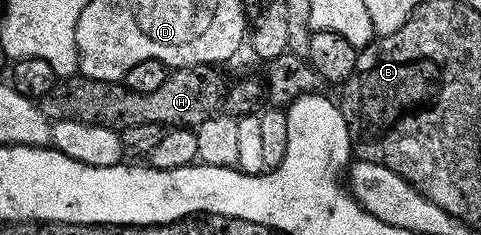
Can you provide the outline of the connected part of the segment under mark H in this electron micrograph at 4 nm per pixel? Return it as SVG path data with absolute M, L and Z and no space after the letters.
M198 63L194 67L179 67L171 70L167 74L164 85L160 85L160 89L155 89L153 93L136 93L132 89L128 89L125 82L122 81L116 83L96 81L81 73L75 73L63 78L51 91L44 93L44 97L37 100L37 104L44 113L44 117L48 117L54 123L76 121L88 125L100 125L119 133L132 125L156 125L157 123L161 123L166 129L175 127L196 129L204 121L208 121L223 110L228 90L228 79L225 79L218 71L221 70L209 63Z

